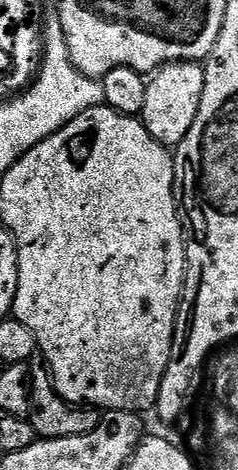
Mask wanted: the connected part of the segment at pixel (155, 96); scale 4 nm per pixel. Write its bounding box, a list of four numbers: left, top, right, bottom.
[142,61,205,149]

